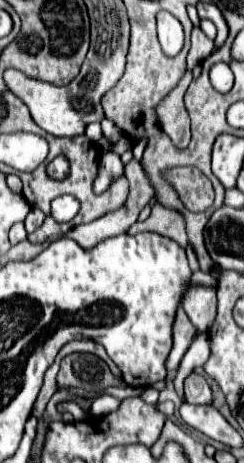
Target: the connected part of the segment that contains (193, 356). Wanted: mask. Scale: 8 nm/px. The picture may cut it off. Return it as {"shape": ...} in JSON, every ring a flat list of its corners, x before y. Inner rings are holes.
{"shape":[[201,333,191,347,187,349,187,353,183,355,177,375,175,375,175,391,183,397,183,381,187,375,191,375,191,371,195,371,195,367,201,367,207,361,207,353,209,353,209,343,207,343,207,333]]}

